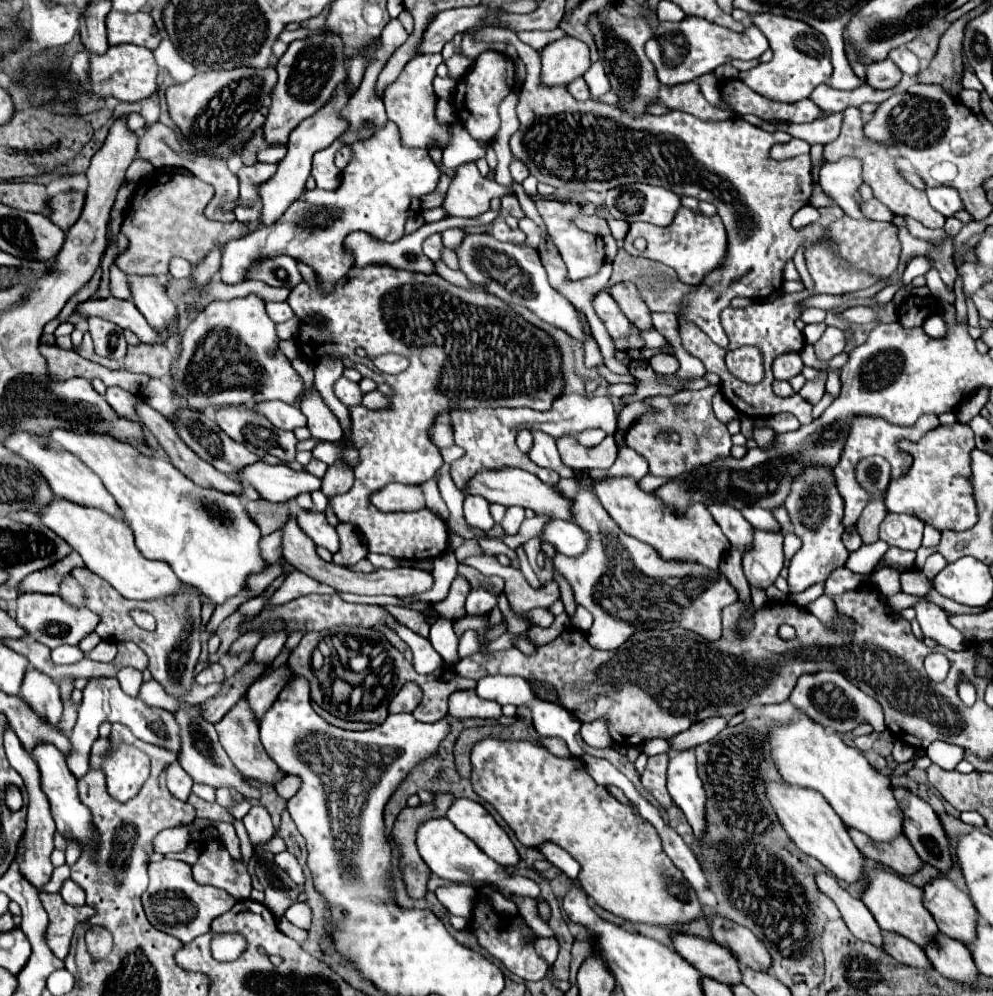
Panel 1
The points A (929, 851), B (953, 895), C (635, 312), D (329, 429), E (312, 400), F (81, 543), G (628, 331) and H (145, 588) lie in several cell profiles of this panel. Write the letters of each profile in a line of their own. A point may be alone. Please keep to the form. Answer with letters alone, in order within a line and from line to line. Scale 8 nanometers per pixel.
A
B
C
D E
F H
G

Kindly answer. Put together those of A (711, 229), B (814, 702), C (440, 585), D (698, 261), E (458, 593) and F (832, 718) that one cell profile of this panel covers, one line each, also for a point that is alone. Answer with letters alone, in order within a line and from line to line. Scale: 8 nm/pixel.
A D
B F
C
E

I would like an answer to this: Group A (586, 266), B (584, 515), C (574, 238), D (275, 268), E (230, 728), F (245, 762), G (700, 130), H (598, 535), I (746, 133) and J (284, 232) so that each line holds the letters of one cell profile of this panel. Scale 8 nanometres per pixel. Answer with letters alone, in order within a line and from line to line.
A C
B H
D
E F
G I
J

